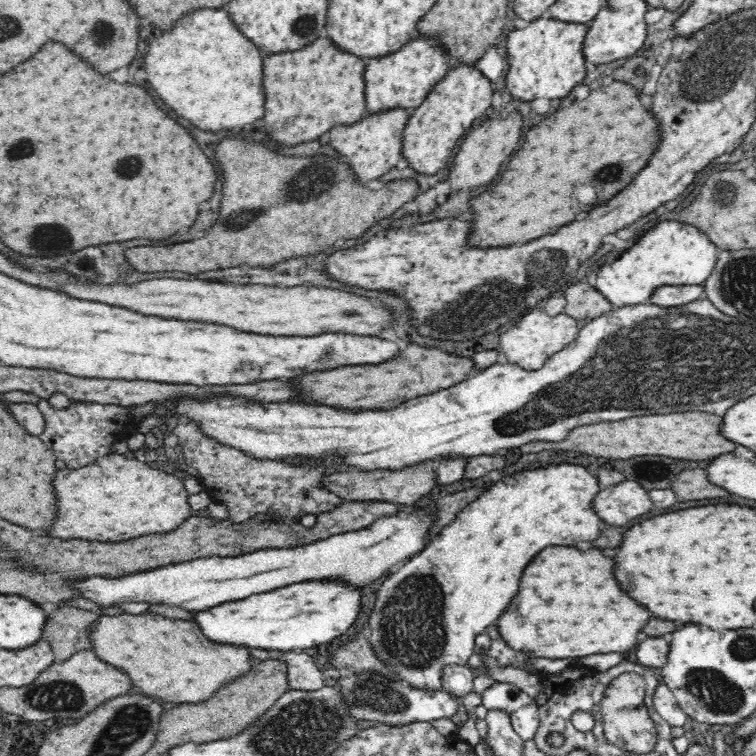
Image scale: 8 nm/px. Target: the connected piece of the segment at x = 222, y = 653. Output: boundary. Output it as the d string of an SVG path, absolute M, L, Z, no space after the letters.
M100 614L92 616L88 624L84 624L84 636L88 639L89 648L96 659L109 667L114 667L120 673L124 672L132 686L140 693L158 696L158 700L177 702L196 702L204 700L204 696L212 696L212 692L224 684L224 680L232 680L252 664L248 649L236 644L218 644L204 636L202 628L194 620L182 618L166 618L164 614Z

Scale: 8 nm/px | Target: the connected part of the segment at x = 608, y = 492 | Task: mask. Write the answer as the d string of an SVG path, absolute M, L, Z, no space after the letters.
M634 480L602 489L595 506L596 512L600 512L600 516L604 516L604 520L610 524L624 524L652 508L654 502L648 490Z

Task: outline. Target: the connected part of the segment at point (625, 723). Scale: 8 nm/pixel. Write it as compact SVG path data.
M622 673L612 680L601 700L601 721L604 738L620 750L642 754L656 748L659 734L649 713L647 684L643 676Z

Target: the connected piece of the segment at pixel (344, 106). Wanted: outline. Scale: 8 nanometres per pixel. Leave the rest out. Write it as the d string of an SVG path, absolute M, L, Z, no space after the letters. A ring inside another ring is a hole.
M316 38L308 46L290 52L266 56L264 88L268 88L266 126L276 142L296 144L314 140L332 124L348 124L360 120L368 112L365 85L366 62L340 50L330 38Z

